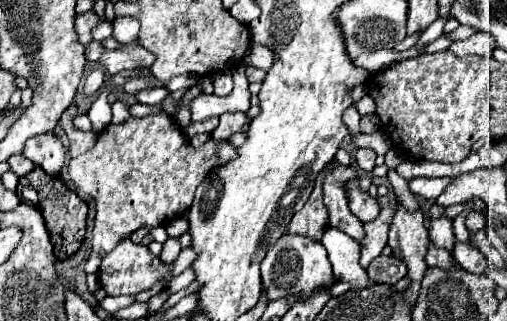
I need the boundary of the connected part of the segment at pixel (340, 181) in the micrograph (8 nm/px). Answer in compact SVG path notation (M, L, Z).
M338 164L324 180L324 206L328 208L328 224L342 230L350 238L364 244L364 228L348 208L346 182L354 178L354 170Z

